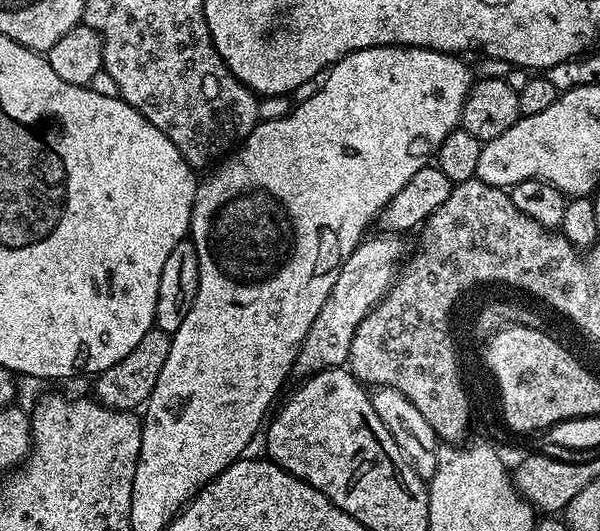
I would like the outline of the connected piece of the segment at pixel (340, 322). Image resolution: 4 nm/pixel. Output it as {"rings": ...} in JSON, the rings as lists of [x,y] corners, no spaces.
{"rings":[[[387,230],[379,234],[381,236],[369,235],[361,240],[360,245],[345,258],[338,274],[338,282],[334,282],[334,290],[330,290],[330,298],[326,298],[322,310],[318,310],[318,318],[314,318],[314,323],[298,350],[292,367],[293,377],[307,378],[327,368],[347,365],[350,342],[354,342],[354,334],[362,318],[372,313],[372,307],[391,290],[406,260],[403,235]]]}

